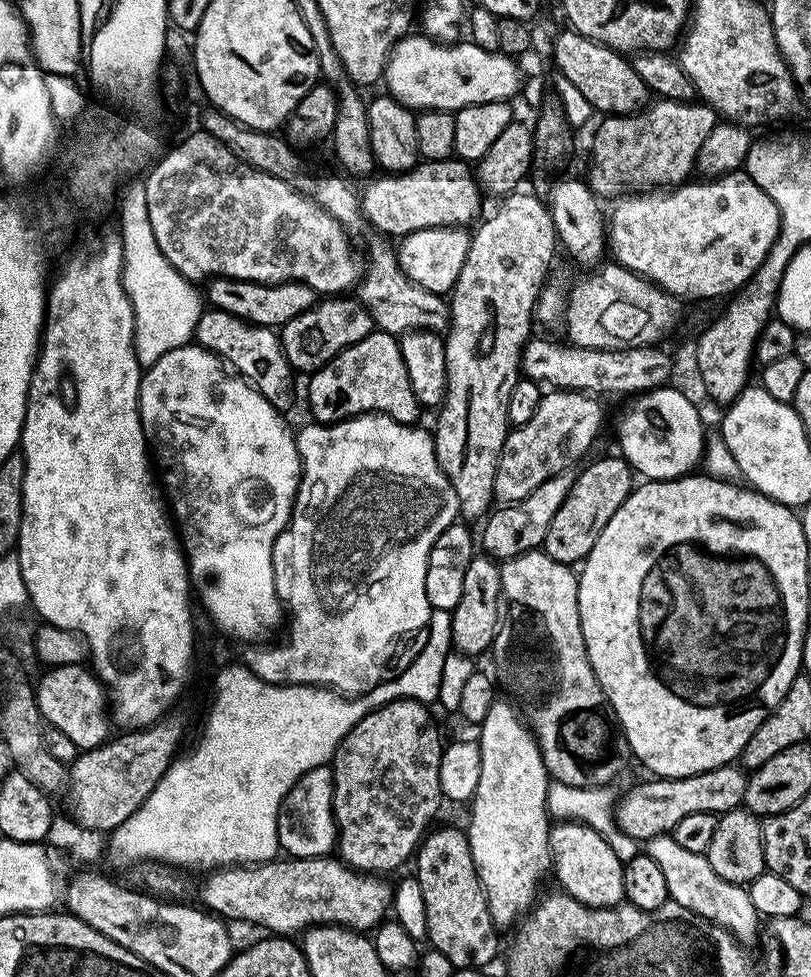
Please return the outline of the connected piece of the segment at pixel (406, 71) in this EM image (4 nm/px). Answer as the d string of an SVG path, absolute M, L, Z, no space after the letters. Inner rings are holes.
M409 34L396 42L388 53L388 63L384 65L382 84L387 95L413 110L442 110L457 113L461 108L471 104L485 104L495 100L511 101L515 92L522 88L522 73L517 61L511 56L505 56L499 50L480 48L471 42L437 43L425 34Z

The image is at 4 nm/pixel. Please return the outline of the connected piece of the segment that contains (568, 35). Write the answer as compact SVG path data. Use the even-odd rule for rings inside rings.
M560 30L553 43L551 59L556 62L555 71L564 75L597 113L626 116L630 112L640 111L649 103L648 87L642 78L638 78L638 74L634 74L631 59L582 34Z

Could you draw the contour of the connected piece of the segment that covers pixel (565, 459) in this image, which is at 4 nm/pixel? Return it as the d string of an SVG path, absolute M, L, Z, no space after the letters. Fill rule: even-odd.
M552 390L541 395L538 410L530 422L515 425L504 439L494 474L492 495L497 501L512 504L526 498L534 486L546 478L571 469L579 456L589 455L588 447L596 440L603 422L604 408L595 395L579 390Z

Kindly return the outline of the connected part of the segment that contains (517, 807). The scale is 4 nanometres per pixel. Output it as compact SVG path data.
M497 698L490 706L486 718L478 725L478 743L481 750L481 773L476 792L473 794L468 812L466 831L470 842L470 854L478 870L480 884L484 887L490 918L497 929L511 929L521 919L523 910L531 909L541 891L540 883L550 872L548 855L548 768L540 753L540 747L521 709L511 699Z

